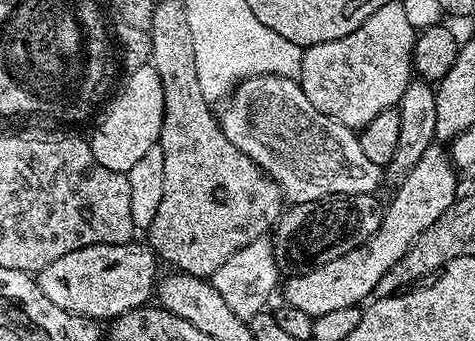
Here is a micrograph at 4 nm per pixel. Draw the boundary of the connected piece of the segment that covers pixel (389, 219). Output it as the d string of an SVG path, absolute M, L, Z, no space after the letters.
M431 145L429 151L417 159L413 171L406 173L403 180L394 186L395 198L386 202L381 227L366 243L329 263L321 263L305 275L286 278L282 286L282 300L293 307L301 307L305 315L314 318L329 311L338 311L341 307L362 306L374 294L383 276L411 250L417 238L433 227L433 223L441 219L441 215L445 215L445 211L449 211L451 204L457 200L457 169L448 150L444 146L442 149L441 145Z

